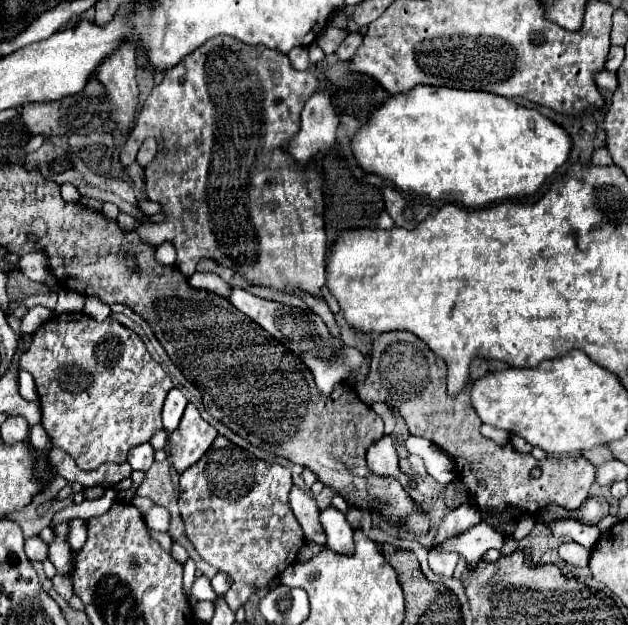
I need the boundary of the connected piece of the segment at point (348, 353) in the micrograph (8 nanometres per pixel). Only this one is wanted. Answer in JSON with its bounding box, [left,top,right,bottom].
[230,287,364,395]

